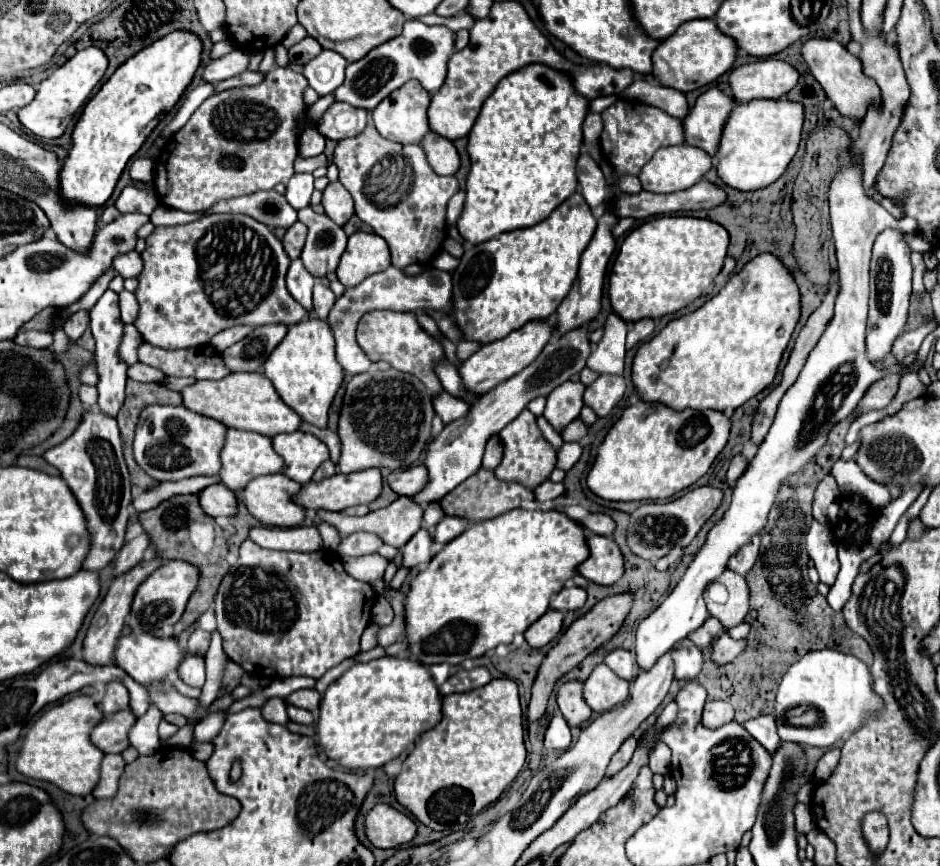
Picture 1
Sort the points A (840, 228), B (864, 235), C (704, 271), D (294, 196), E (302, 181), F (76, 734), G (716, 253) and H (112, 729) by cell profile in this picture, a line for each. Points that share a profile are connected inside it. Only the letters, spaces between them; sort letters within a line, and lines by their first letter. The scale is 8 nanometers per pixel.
A B
C G
D E
F
H

